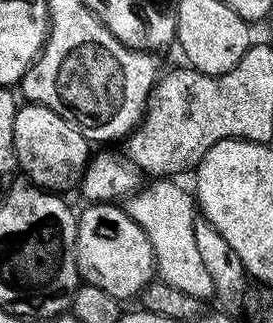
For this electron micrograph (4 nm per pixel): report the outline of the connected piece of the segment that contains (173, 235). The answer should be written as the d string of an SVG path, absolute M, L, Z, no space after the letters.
M159 178L148 186L126 197L125 207L129 218L141 226L145 238L149 238L149 246L153 246L155 270L158 279L166 286L174 286L185 294L193 294L193 298L204 302L215 296L211 275L200 257L194 238L194 222L197 219L195 204L190 191L187 192L171 178Z

